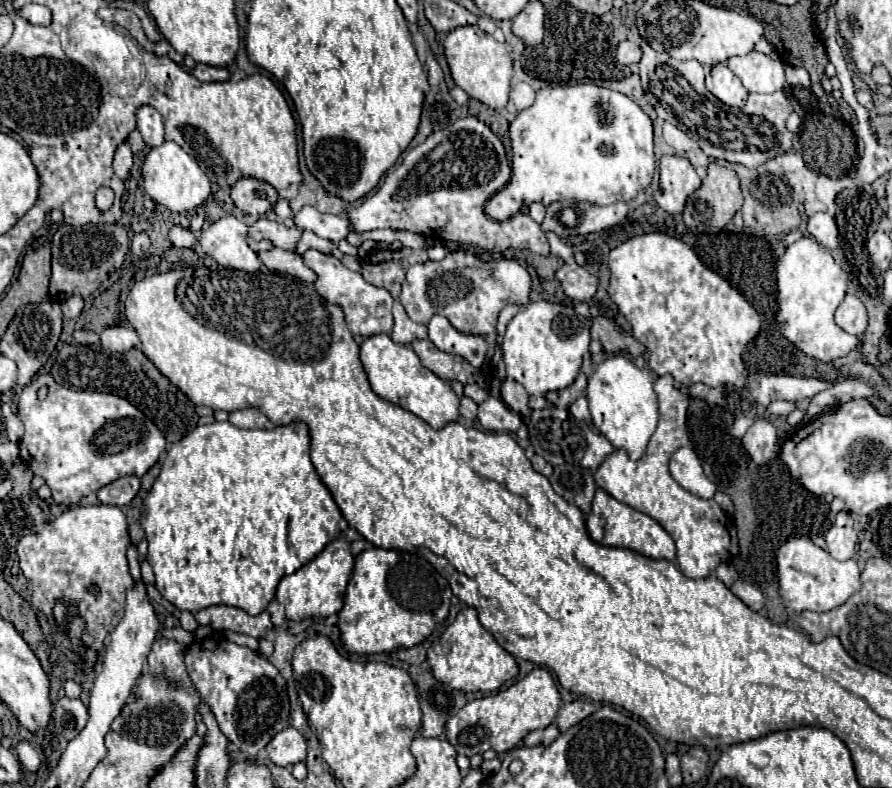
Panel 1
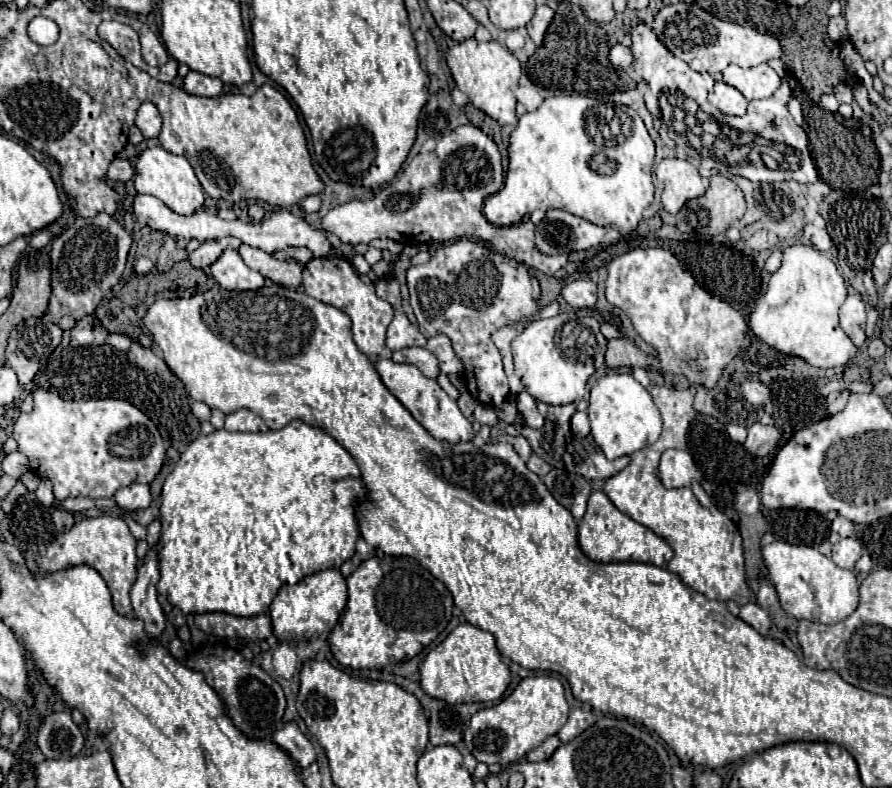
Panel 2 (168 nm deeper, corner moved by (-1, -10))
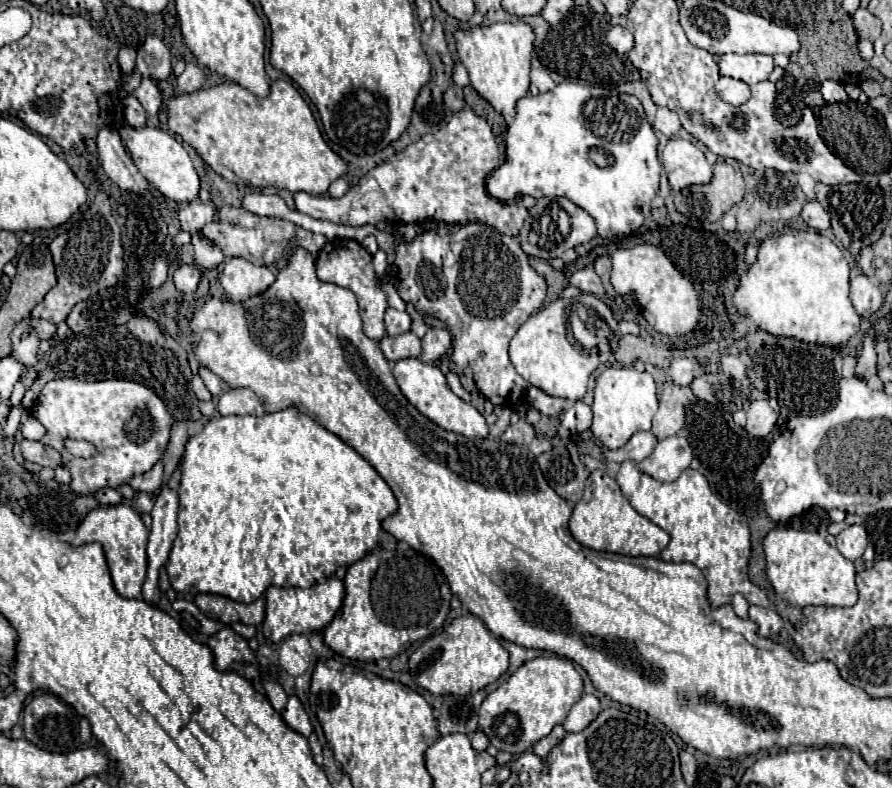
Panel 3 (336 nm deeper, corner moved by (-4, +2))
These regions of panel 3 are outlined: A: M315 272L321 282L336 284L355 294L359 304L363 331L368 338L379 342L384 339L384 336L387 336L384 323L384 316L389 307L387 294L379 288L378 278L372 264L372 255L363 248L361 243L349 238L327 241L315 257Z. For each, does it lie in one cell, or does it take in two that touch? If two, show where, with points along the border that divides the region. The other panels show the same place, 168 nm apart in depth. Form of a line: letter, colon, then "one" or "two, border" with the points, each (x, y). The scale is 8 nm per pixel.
A: one

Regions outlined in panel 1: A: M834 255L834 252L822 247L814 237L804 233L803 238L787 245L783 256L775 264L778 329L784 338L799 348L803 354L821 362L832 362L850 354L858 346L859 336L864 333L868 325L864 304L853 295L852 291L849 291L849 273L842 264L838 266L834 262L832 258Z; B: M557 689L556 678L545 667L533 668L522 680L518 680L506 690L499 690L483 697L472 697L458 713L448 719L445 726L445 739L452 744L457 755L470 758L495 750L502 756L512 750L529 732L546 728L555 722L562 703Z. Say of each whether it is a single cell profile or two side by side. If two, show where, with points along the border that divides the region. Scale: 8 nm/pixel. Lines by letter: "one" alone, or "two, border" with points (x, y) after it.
A: two, border (848, 290), (835, 309), (834, 321), (837, 325), (858, 337)
B: one

